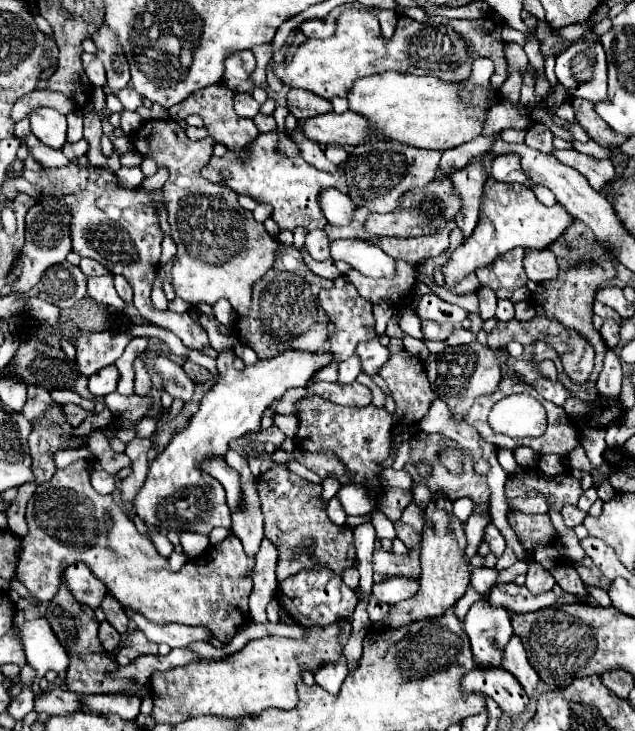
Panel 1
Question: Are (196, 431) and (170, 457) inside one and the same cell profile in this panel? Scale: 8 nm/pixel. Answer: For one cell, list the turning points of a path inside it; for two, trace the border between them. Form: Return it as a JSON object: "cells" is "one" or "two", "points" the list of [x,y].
{"cells":"one","points":[[181,442]]}

